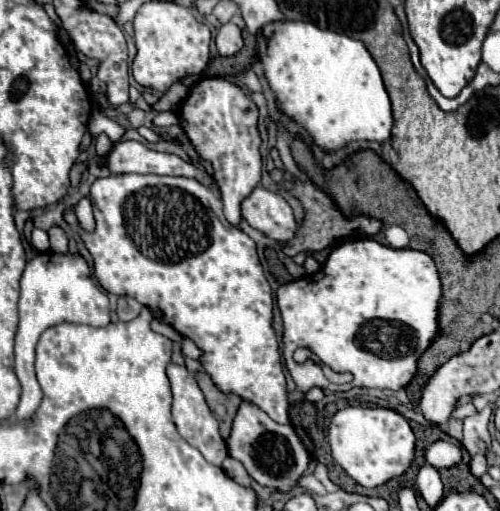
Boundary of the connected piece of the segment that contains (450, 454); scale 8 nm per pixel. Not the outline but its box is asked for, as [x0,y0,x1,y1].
[425,440,461,468]

